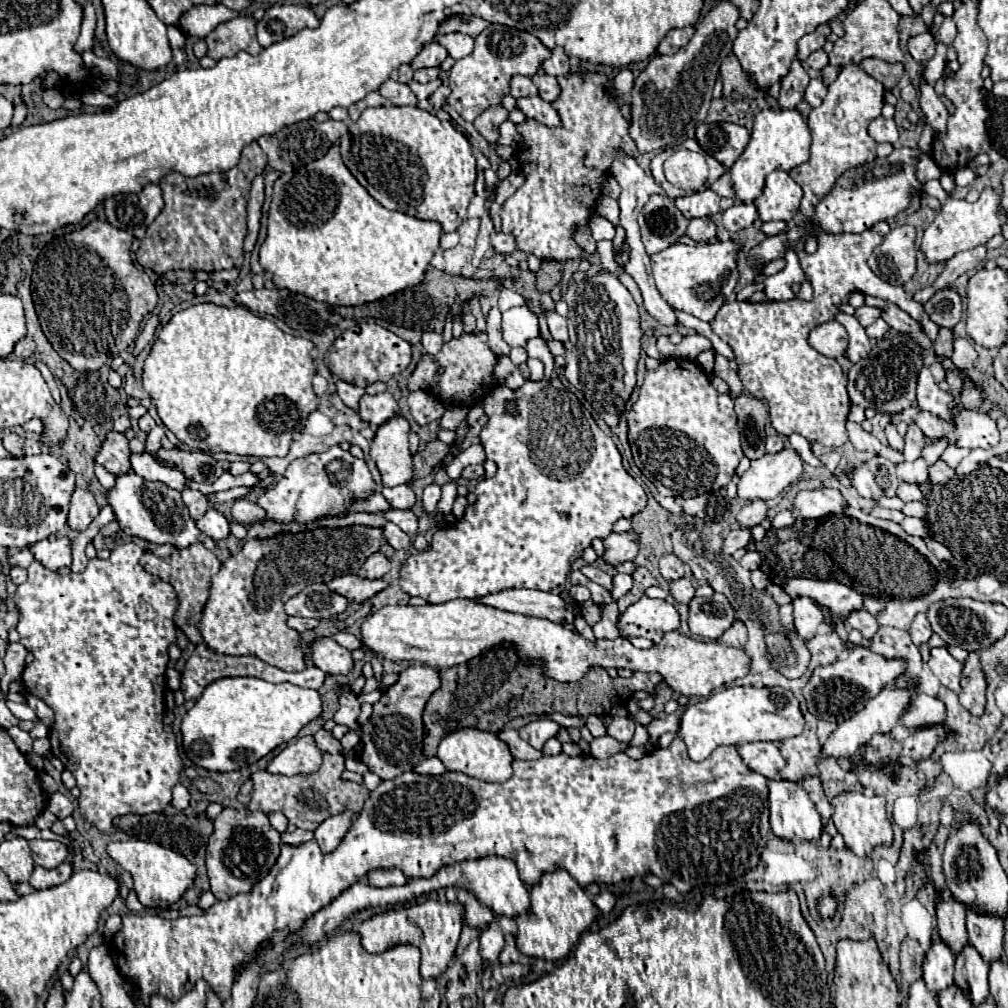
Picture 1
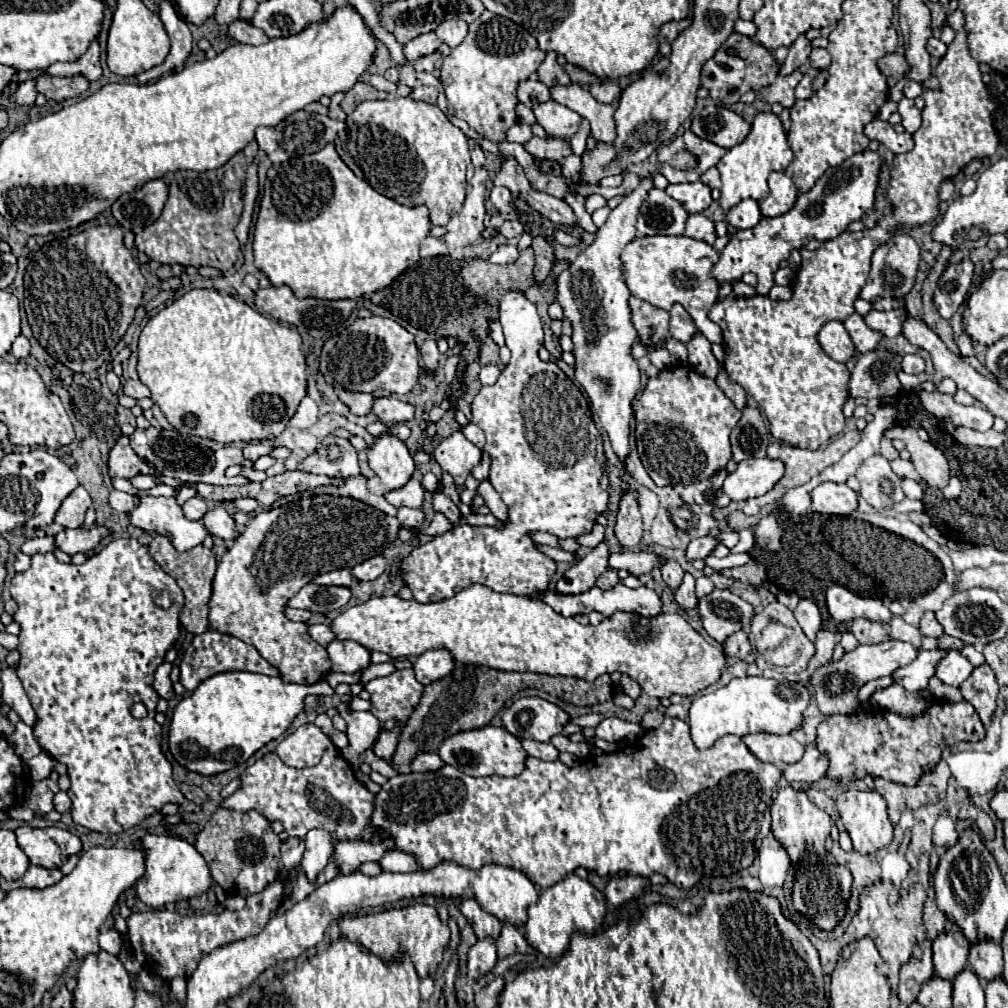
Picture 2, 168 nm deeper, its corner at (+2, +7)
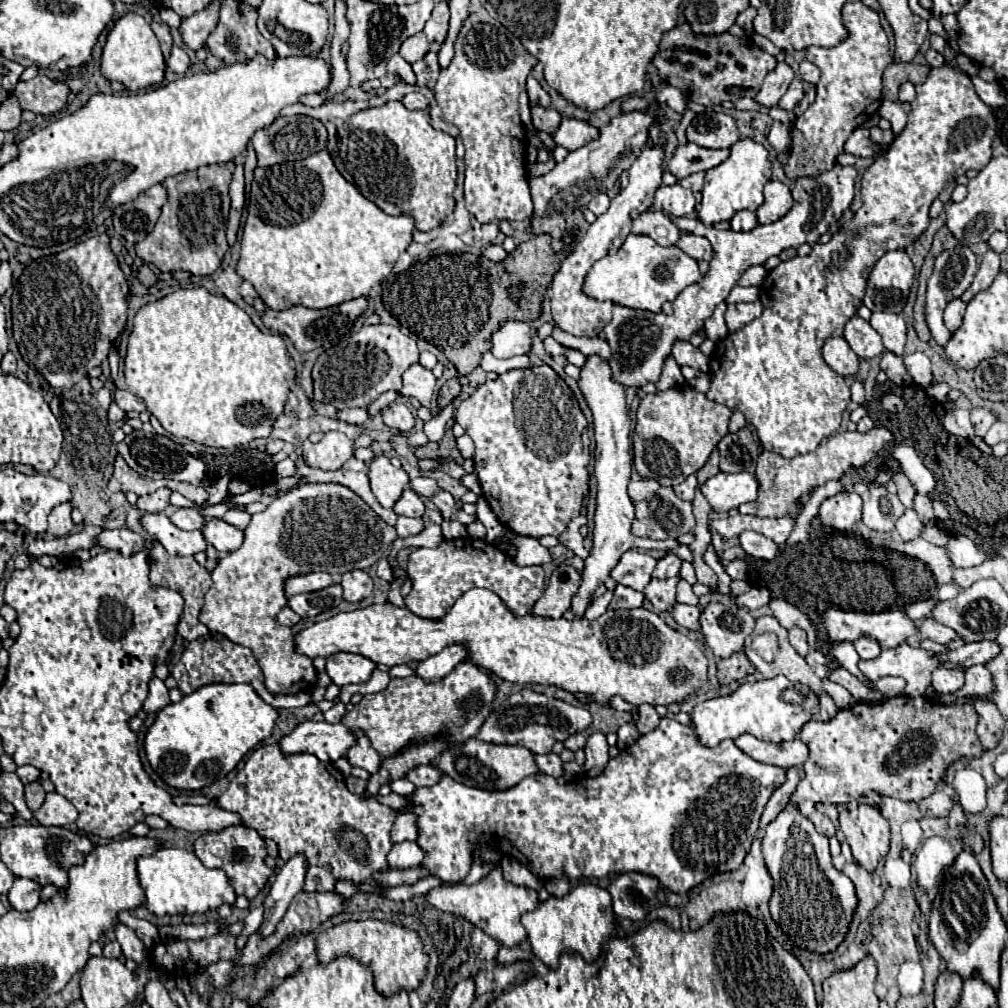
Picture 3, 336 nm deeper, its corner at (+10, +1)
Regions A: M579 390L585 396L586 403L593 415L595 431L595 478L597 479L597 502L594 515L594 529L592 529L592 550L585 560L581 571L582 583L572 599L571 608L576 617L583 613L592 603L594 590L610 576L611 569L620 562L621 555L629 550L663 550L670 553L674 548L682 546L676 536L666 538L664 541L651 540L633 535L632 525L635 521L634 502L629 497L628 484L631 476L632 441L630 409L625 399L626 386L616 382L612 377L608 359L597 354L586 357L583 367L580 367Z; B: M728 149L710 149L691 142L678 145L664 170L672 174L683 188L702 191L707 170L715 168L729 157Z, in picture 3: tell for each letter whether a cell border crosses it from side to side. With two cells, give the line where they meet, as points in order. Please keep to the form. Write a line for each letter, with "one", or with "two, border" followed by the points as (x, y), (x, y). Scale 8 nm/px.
A: one
B: two, border (705, 172), (701, 170), (690, 173), (678, 181)

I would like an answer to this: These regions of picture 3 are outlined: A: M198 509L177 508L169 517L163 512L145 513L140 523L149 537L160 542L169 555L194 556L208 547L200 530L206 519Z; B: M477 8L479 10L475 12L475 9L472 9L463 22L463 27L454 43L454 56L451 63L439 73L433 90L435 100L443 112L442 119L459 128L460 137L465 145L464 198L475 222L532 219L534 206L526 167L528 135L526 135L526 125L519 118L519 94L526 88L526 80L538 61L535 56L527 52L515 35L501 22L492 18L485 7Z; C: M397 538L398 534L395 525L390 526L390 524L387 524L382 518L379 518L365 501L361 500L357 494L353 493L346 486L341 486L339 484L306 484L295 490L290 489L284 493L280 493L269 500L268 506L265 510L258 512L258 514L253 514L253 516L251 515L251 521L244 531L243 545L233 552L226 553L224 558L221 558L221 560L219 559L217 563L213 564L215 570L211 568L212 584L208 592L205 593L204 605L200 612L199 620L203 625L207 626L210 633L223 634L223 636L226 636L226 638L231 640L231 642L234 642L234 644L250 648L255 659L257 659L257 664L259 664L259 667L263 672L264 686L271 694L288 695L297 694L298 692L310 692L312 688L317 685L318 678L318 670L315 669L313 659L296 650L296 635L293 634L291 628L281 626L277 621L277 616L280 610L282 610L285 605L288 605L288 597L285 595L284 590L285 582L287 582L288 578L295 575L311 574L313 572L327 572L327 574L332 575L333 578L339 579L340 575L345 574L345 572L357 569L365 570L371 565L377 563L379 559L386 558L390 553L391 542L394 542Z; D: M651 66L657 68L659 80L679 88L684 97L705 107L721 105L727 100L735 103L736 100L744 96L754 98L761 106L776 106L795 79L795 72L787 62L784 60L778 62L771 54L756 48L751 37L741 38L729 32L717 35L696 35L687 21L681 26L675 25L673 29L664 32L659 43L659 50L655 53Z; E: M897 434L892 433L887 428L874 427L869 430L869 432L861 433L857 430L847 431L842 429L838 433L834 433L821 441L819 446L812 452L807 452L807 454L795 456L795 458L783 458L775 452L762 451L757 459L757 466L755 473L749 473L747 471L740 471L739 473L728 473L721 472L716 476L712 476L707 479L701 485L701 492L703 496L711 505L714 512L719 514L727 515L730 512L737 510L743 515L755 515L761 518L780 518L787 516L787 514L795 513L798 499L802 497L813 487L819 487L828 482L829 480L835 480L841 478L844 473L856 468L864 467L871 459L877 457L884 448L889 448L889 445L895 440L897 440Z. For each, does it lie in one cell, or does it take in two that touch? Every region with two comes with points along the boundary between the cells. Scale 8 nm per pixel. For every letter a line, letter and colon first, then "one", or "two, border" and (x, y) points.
A: two, border (167, 517), (182, 529), (199, 530)
B: one
C: one
D: two, border (777, 61), (774, 68), (762, 81), (760, 90), (754, 97)
E: two, border (755, 473), (754, 475), (758, 481), (757, 495), (752, 501), (742, 503), (737, 509)

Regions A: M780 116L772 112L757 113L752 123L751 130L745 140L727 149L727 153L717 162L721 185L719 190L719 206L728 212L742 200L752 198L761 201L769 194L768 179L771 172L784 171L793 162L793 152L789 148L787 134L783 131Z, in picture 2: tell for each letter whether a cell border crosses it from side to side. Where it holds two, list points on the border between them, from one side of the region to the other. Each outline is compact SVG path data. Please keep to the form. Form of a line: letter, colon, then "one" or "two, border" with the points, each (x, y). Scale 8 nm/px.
A: one

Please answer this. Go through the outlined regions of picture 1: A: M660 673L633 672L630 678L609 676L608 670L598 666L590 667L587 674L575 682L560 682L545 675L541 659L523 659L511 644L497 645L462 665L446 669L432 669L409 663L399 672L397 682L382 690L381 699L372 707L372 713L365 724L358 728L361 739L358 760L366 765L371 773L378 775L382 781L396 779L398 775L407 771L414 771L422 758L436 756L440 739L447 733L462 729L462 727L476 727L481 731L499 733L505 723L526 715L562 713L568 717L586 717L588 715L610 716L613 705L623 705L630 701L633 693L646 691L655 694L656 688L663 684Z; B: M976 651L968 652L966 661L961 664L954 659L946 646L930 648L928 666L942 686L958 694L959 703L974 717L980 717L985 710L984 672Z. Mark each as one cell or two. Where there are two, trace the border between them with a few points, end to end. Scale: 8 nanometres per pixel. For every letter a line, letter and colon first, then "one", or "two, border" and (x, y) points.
A: two, border (438, 670), (437, 674), (440, 684), (428, 698), (422, 713), (422, 755), (424, 757)
B: two, border (962, 664), (959, 677), (960, 691), (957, 693)

